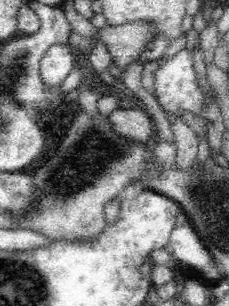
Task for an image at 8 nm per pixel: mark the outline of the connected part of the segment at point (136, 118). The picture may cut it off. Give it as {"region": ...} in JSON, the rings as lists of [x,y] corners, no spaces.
{"region":[[[135,107],[130,110],[119,110],[117,108],[109,115],[109,120],[116,126],[117,132],[124,138],[133,138],[137,142],[145,142],[156,138],[155,128],[147,112]]]}

